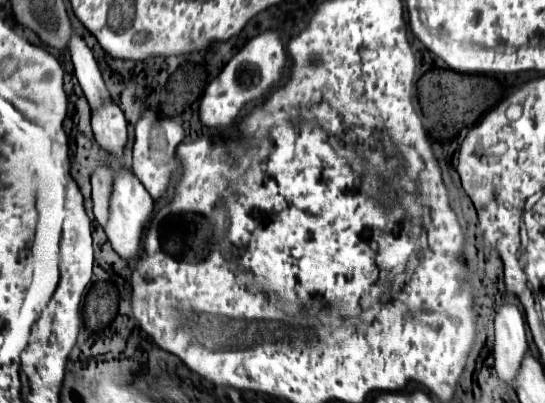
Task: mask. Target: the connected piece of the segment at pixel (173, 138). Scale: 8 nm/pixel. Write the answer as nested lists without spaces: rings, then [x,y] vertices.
[[[144,109],[134,131],[136,131],[136,141],[134,141],[134,149],[132,149],[132,153],[134,153],[134,165],[132,165],[134,175],[142,181],[142,185],[146,187],[146,191],[154,199],[160,199],[168,187],[170,175],[176,171],[174,153],[176,153],[178,143],[184,139],[184,129],[176,121],[172,121],[168,117],[160,117],[152,109]]]

